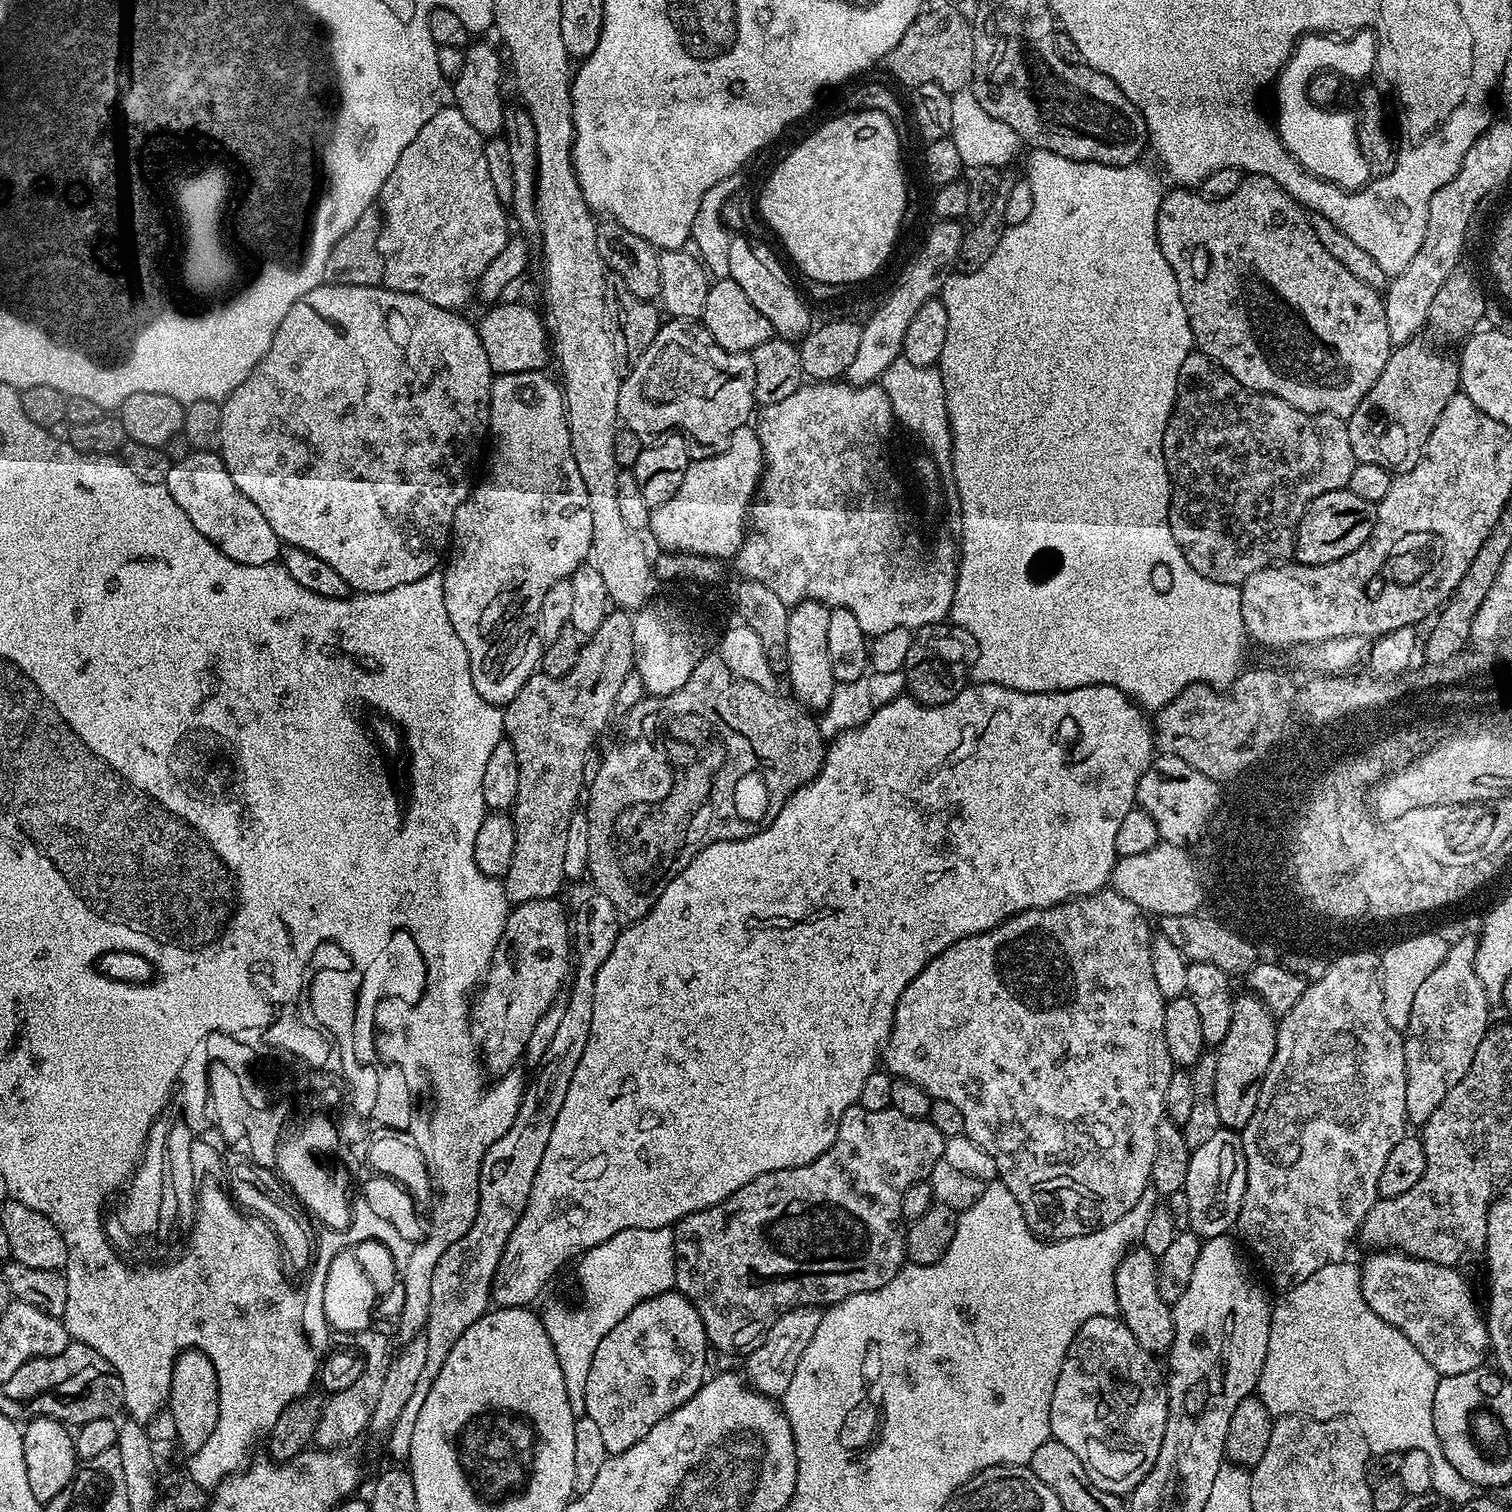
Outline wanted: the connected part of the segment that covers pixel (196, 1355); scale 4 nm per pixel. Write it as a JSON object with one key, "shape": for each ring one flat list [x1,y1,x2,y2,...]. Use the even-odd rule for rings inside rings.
{"shape":[[188,1348,176,1357,172,1367,172,1382,166,1405,167,1411,172,1413,177,1430,175,1443,181,1444,188,1454,202,1450,206,1438,214,1434,214,1426,218,1426,220,1413,220,1387,218,1374,210,1362,210,1358,197,1348]]}

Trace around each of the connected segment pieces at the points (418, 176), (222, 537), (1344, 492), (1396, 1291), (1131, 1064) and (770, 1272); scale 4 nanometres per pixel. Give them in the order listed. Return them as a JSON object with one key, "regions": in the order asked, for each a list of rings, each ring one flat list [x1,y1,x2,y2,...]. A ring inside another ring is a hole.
{"regions":[[[449,106,438,110,438,114,434,114,434,118,430,118,430,122,422,126,422,130,418,130,418,138,414,138,414,142,410,142,410,146,402,150,402,158,398,158,394,170,390,170,390,178,386,178,378,197,379,207,384,207,384,225,379,225,380,237,376,243,384,263,383,287,392,288,395,292,409,292,426,298,426,302,434,302,434,306,453,310,463,309,463,304,474,296,474,289,477,287,482,270,486,270,486,266,490,266,490,262,494,262,494,258,502,254,502,250,508,245,510,239,510,231,508,232,510,216,506,211,506,204,495,194,494,185,490,182,489,171,486,168,486,157,483,153,485,141,485,137,481,136,478,130,474,130,474,126,466,122,466,118,462,118,462,114,455,106]],[[216,452,187,453,173,463,168,472,166,487,168,493,182,506,186,518,194,522,194,530,205,536,226,558,246,566,266,566,279,561,282,542,270,527,270,522,262,518,258,506,234,486,230,470,226,470,223,460]],[[1350,489,1330,490,1305,508,1300,525,1296,528,1296,547,1294,560,1297,564,1325,564,1338,558,1346,558,1370,534,1376,525,1376,505,1366,502,1366,498,1358,498]],[[1376,1250,1369,1256,1372,1257,1360,1268,1360,1289,1370,1310,1374,1310,1374,1314,1402,1330,1402,1334,1406,1334,1406,1338,1410,1338,1410,1342,1418,1346,1422,1358,1426,1358,1426,1362,1434,1366,1437,1374,1466,1374,1466,1370,1474,1370,1485,1363,1484,1355,1487,1357,1490,1352,1488,1321,1482,1308,1476,1305,1476,1296,1472,1293,1467,1278,1456,1272,1460,1270,1446,1264,1419,1260,1395,1250]],[[1101,890,1099,892,1092,892,1088,896,1078,896,1066,900,1062,904,1055,904,1052,908,1031,908,1025,912,1017,912,1015,916,1008,917,1007,920,1004,920,989,932,979,932,973,936,962,938,958,942,954,942,954,946,942,950,942,954,938,954,930,961,930,963,908,983,906,990,902,990,902,994,898,998,896,1021,892,1027,892,1033,888,1039,888,1043,885,1044,882,1049,883,1067,887,1069,893,1077,908,1080,913,1083,914,1086,920,1087,932,1100,951,1102,951,1104,962,1113,964,1135,969,1136,974,1142,978,1142,978,1146,982,1146,982,1150,986,1150,986,1154,990,1154,990,1158,994,1158,994,1166,996,1167,999,1183,1005,1184,1010,1190,1010,1194,1014,1194,1014,1198,1018,1202,1018,1206,1022,1210,1022,1214,1028,1223,1028,1229,1030,1229,1037,1238,1043,1238,1048,1242,1074,1238,1082,1234,1090,1234,1099,1228,1109,1228,1114,1222,1123,1220,1128,1212,1132,1212,1134,1210,1134,1202,1138,1202,1138,1198,1142,1198,1142,1194,1150,1187,1154,1150,1156,1149,1156,1131,1158,1130,1160,1121,1165,1119,1164,1099,1166,1098,1166,1086,1170,1083,1170,1074,1174,1071,1174,1065,1170,1054,1167,1053,1165,1035,1163,1034,1163,1012,1166,1001,1164,995,1160,993,1158,986,1154,983,1154,966,1152,965,1152,941,1154,939,1154,932,1153,929,1152,932,1148,929,1148,924,1144,920,1147,920,1145,913,1141,912,1138,906,1134,906,1134,902,1122,898,1122,894,1118,894,1115,890]],[[853,1106,846,1110,842,1122,838,1126,838,1134,834,1142,822,1155,814,1158,806,1166,774,1170,770,1174,762,1174,754,1178,754,1182,746,1182,742,1190,730,1194,722,1202,710,1206,701,1212,692,1212,682,1218,672,1228,674,1238,674,1254,676,1255,676,1286,675,1291,681,1292,692,1303,694,1310,702,1318,702,1326,708,1335,708,1343,720,1352,741,1352,747,1354,756,1347,758,1341,767,1336,768,1331,778,1322,782,1314,795,1308,814,1308,817,1306,831,1306,842,1302,854,1294,862,1294,870,1290,878,1290,882,1286,891,1284,894,1277,905,1267,906,1253,904,1251,904,1237,906,1235,906,1221,902,1214,902,1194,910,1186,927,1181,928,1175,934,1170,939,1160,944,1158,944,1142,946,1137,939,1132,928,1119,908,1118,900,1114,894,1107,886,1110,866,1110]]]}

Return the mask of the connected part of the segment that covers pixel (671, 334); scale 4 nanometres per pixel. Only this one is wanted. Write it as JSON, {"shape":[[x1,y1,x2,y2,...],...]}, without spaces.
{"shape":[[675,318,661,323,658,334,654,334,654,342,650,342,648,349,627,369,618,390,619,423,638,434,638,438,644,442,655,441,675,430,677,433,687,434,693,441,701,440,704,444,712,440,712,452,725,452,732,442,734,430,745,427,749,423,748,415,752,408,757,407,754,394,754,362,749,353,723,352,718,345,711,342,705,343,705,348,700,352,704,360,692,360,690,353,679,352,680,328,681,321]]}

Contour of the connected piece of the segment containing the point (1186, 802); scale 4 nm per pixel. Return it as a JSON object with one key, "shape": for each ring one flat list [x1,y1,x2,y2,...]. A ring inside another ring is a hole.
{"shape":[[1160,754,1140,775,1136,787,1136,804,1148,812,1150,818,1154,818,1163,843,1188,848,1201,843,1207,815,1222,808,1220,788,1217,781,1194,770,1194,766,1182,762,1182,758]]}

